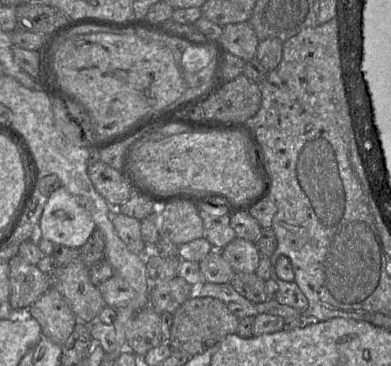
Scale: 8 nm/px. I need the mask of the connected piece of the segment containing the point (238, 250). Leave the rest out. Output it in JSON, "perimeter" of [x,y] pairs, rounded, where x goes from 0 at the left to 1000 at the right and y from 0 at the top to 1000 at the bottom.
{"perimeter":[[[604,648],[565,683],[601,743],[655,743],[668,694],[652,664]]]}

